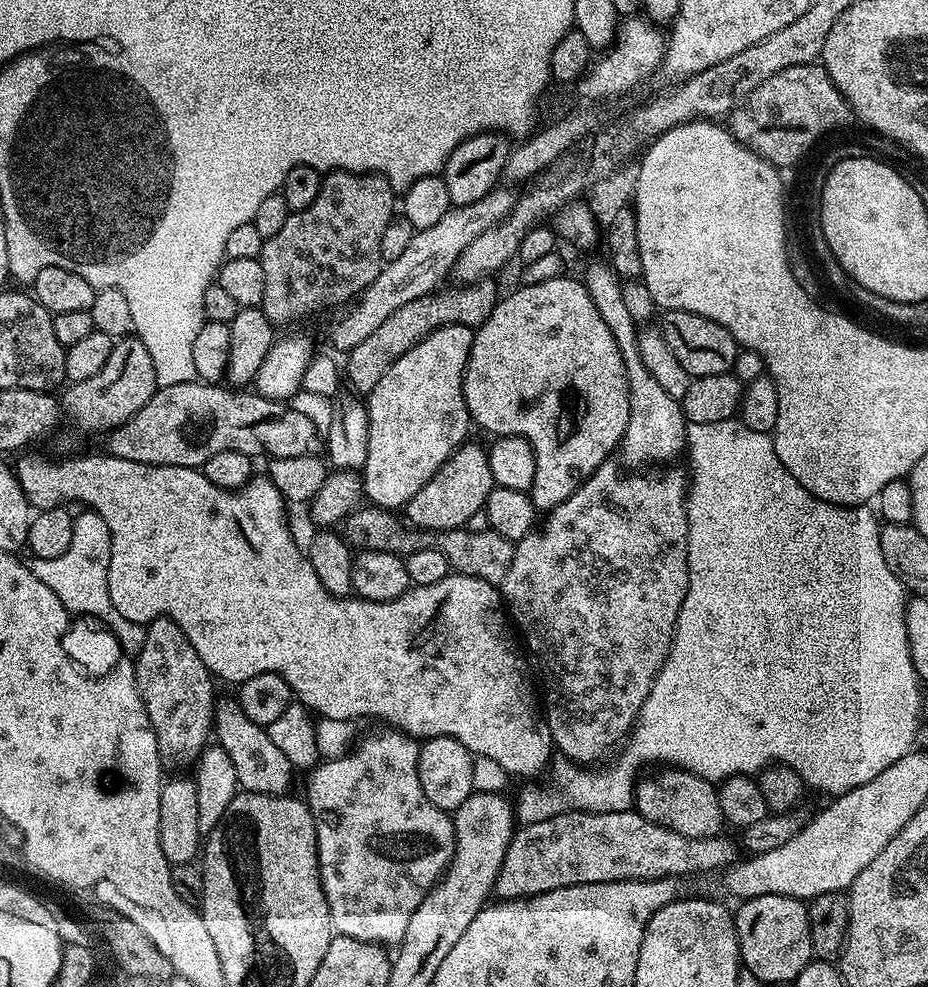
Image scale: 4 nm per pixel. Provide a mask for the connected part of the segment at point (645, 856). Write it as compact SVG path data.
M561 810L542 822L517 827L506 850L506 858L502 858L494 892L500 900L525 900L528 896L546 894L550 890L558 890L571 884L597 884L615 880L657 880L667 876L683 878L683 876L692 876L695 872L720 874L738 860L737 845L733 841L732 845L726 836L721 834L706 838L686 838L686 834L678 834L678 830L658 826L658 822L650 822L635 810L627 812Z

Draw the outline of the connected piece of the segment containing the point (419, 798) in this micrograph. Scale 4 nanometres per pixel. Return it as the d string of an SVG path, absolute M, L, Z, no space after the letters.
M384 726L381 729L381 732L372 732L369 736L361 735L355 741L354 747L344 755L317 763L316 767L307 773L306 803L316 823L316 849L320 863L320 881L322 890L326 894L326 902L330 906L333 929L341 936L349 936L362 942L396 946L406 934L406 922L410 922L410 914L414 914L414 910L418 910L422 898L426 898L426 894L439 884L440 877L448 871L448 865L452 863L456 853L456 831L452 825L452 816L443 812L438 806L434 806L430 802L430 798L426 798L426 790L422 790L422 782L418 780L420 744L413 737L407 736L406 733L391 726Z

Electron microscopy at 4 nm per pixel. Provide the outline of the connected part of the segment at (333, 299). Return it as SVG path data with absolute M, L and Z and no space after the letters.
M330 172L321 179L318 198L301 212L289 212L286 226L278 234L264 241L259 254L262 274L266 277L266 290L262 294L260 307L273 325L292 324L295 320L304 320L323 308L332 308L335 304L347 305L353 298L359 297L378 278L382 267L380 243L386 226L398 212L398 192L392 183L374 172Z

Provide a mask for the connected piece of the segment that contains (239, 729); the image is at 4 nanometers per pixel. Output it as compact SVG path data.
M219 697L213 716L213 729L217 745L226 750L234 763L240 788L246 792L285 795L292 782L292 763L278 746L271 742L267 729L247 718L239 699Z

